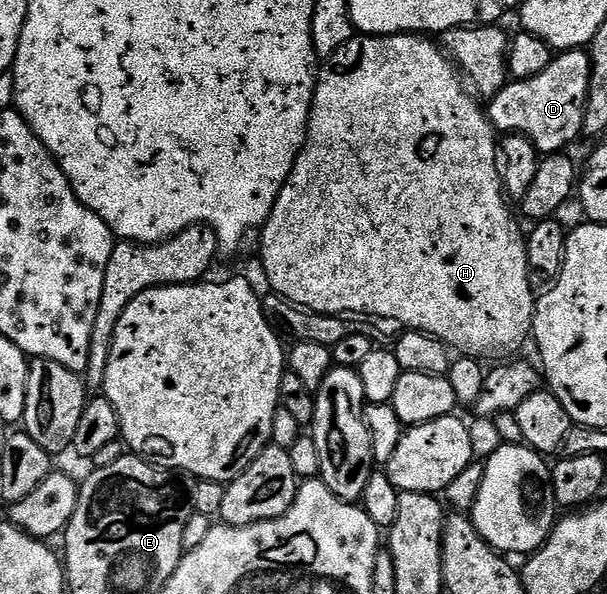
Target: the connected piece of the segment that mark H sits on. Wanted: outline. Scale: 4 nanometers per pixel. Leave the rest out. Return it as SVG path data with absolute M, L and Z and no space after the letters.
M394 33L388 37L356 35L322 62L311 100L311 117L307 121L307 141L261 230L263 242L259 245L259 257L263 260L263 273L271 284L272 294L285 297L302 309L311 309L315 313L362 315L383 323L396 321L404 330L437 338L459 355L515 355L532 336L531 324L535 322L537 300L529 279L525 233L519 230L511 214L512 206L504 194L501 175L497 171L497 130L484 106L482 109L470 92L463 93L464 82L459 82L451 74L452 62L442 48L431 41L434 40L430 36L417 33Z

